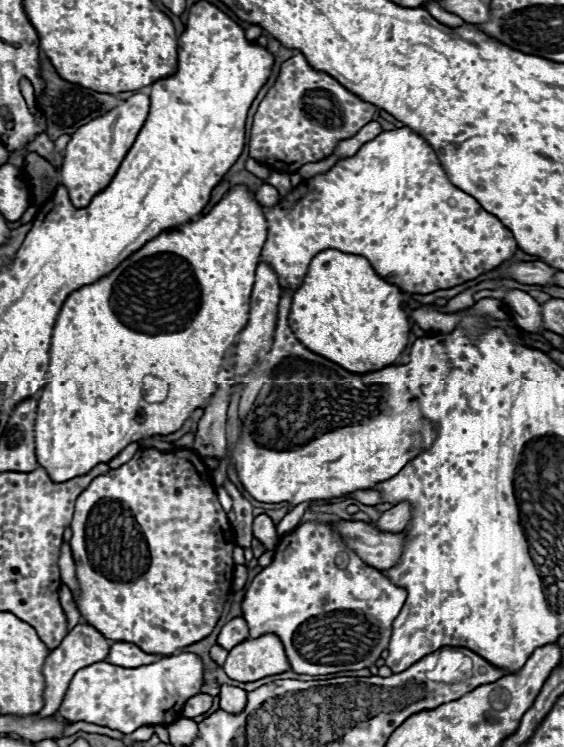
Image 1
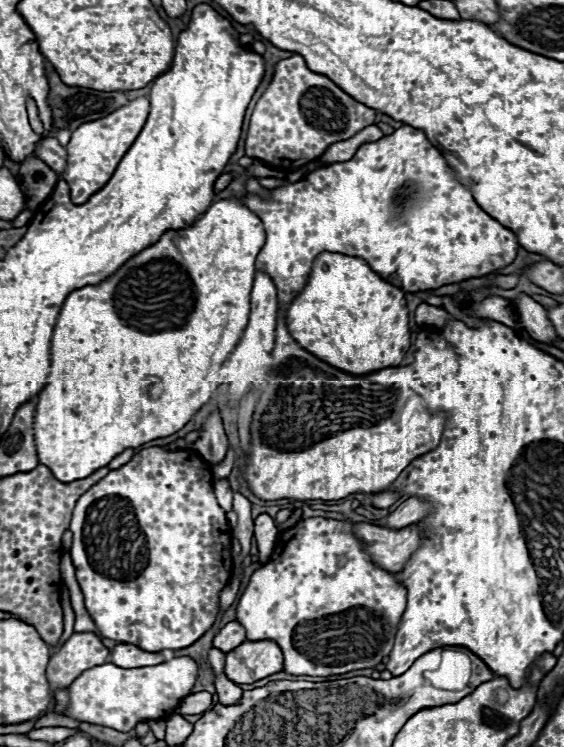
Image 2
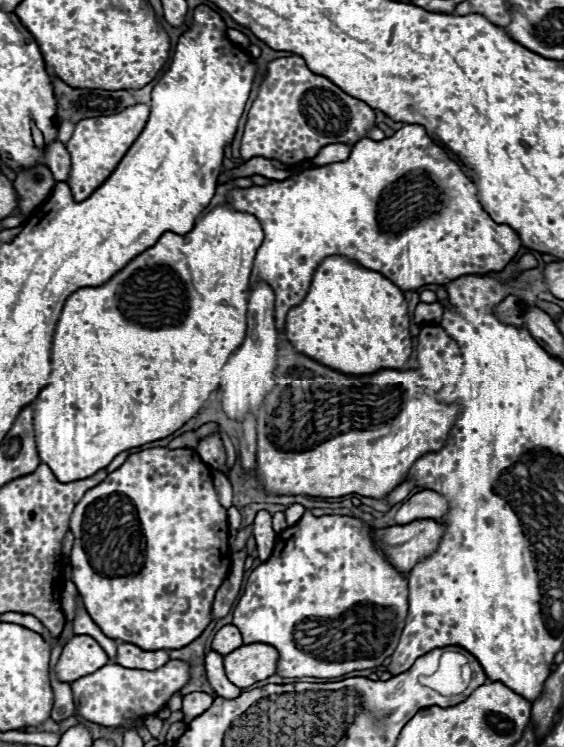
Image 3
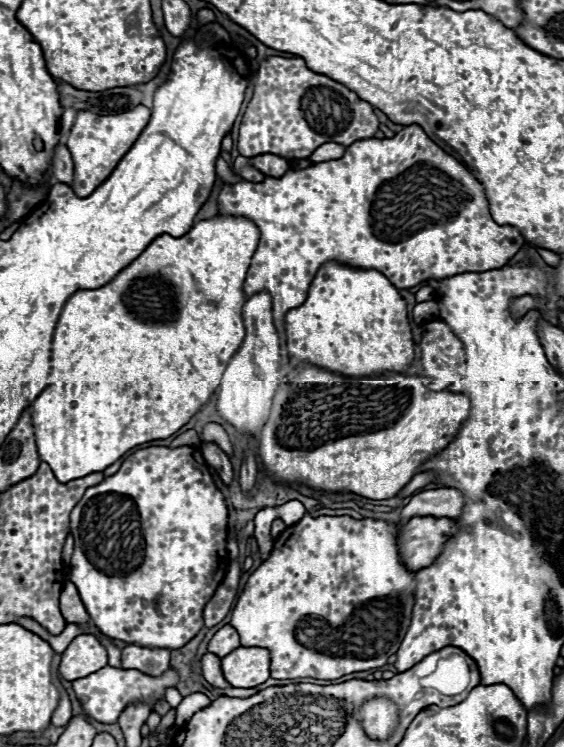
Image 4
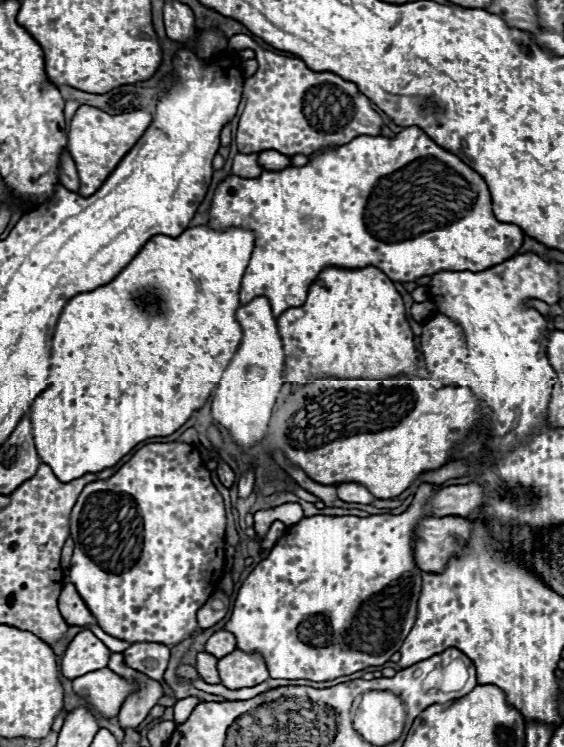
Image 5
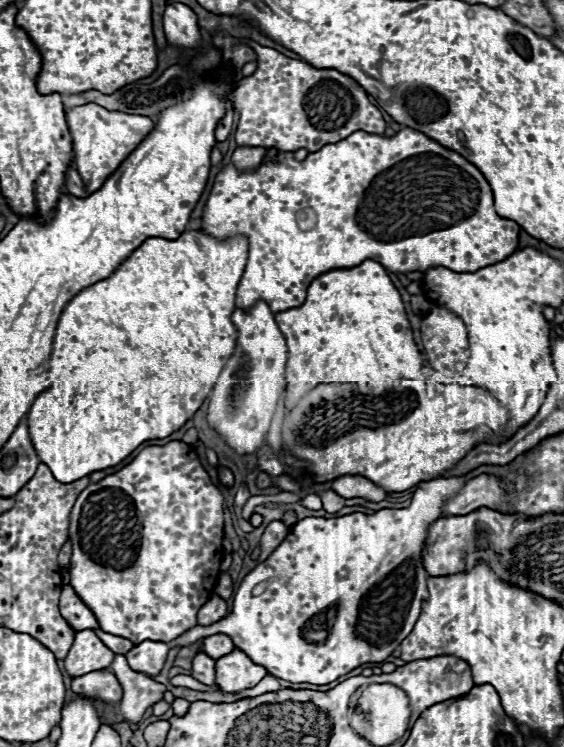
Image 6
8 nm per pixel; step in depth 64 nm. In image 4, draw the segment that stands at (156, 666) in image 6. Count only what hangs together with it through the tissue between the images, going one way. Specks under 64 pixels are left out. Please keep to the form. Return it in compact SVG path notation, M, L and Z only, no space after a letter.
M128 644L122 648L122 668L134 668L150 676L160 676L170 666L170 650L142 648Z

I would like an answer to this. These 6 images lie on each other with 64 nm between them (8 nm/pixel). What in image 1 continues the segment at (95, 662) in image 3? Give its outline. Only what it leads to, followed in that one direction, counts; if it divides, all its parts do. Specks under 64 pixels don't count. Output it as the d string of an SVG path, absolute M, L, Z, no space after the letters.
M78 624L74 626L68 636L60 642L58 648L54 648L44 666L42 666L42 674L46 678L46 688L44 688L44 708L40 710L40 716L52 716L58 708L60 708L60 702L68 690L68 684L70 680L74 678L74 674L90 664L96 664L96 662L102 662L106 660L108 656L108 650L110 650L110 644L104 636L100 636L100 632L96 632L96 628L92 628L90 624Z

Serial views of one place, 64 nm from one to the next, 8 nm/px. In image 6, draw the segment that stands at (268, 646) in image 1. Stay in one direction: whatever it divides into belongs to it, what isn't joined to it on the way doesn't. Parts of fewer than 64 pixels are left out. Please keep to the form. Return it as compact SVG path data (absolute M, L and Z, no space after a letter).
M234 648L230 654L216 660L216 686L224 694L234 694L244 688L256 686L264 676L266 668L254 664L242 650Z

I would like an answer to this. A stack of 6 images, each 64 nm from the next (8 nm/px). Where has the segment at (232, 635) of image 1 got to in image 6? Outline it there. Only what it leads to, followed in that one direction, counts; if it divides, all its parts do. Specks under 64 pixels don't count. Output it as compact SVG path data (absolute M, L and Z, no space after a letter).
M212 634L204 640L204 652L210 656L210 658L220 658L220 656L226 656L228 652L234 650L234 644L232 644L232 638L226 636L226 634Z

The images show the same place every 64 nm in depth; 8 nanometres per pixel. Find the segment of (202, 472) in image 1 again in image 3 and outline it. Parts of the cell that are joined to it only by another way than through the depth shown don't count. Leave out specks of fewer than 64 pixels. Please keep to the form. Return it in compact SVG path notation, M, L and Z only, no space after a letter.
M148 448L136 454L130 454L128 460L114 472L106 476L96 488L90 488L84 498L76 504L72 518L70 518L70 530L74 534L74 548L70 554L72 562L72 580L84 600L84 606L92 620L100 626L100 630L112 638L112 640L122 640L136 644L138 648L144 650L178 650L194 642L210 624L212 620L212 602L216 590L222 586L226 580L232 560L230 560L230 548L228 548L228 516L226 508L220 506L216 490L212 486L212 476L208 464L204 464L198 456L196 450L190 448L180 448L180 450L170 450L170 448Z

